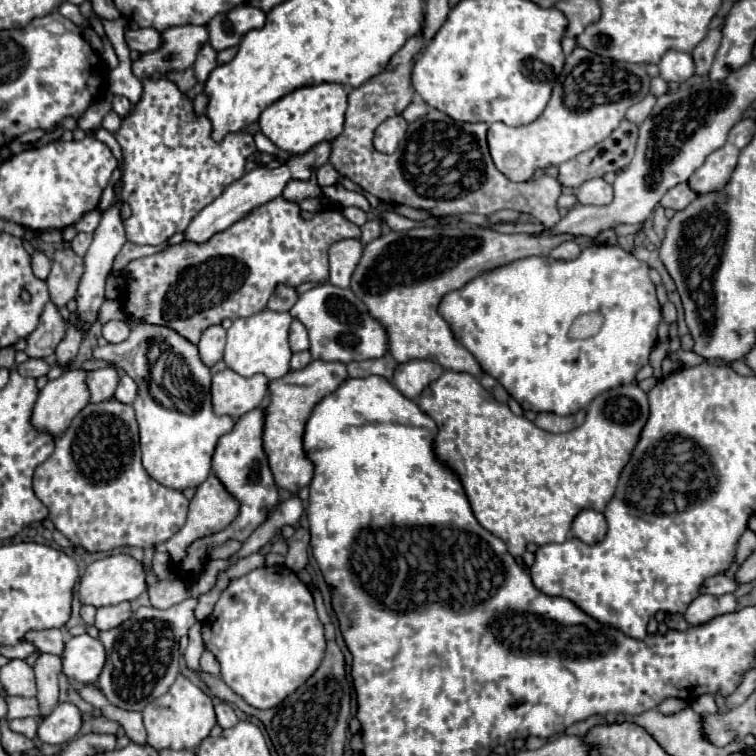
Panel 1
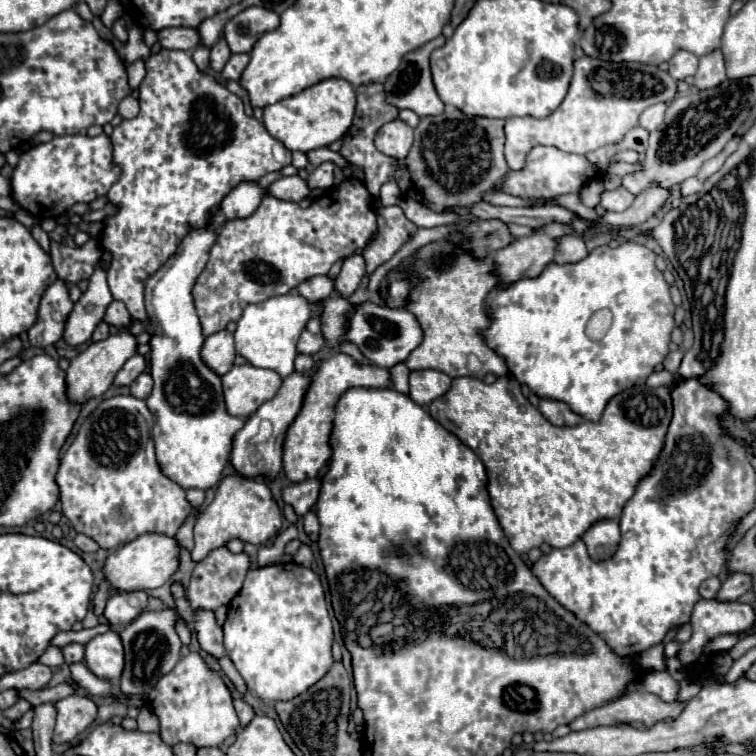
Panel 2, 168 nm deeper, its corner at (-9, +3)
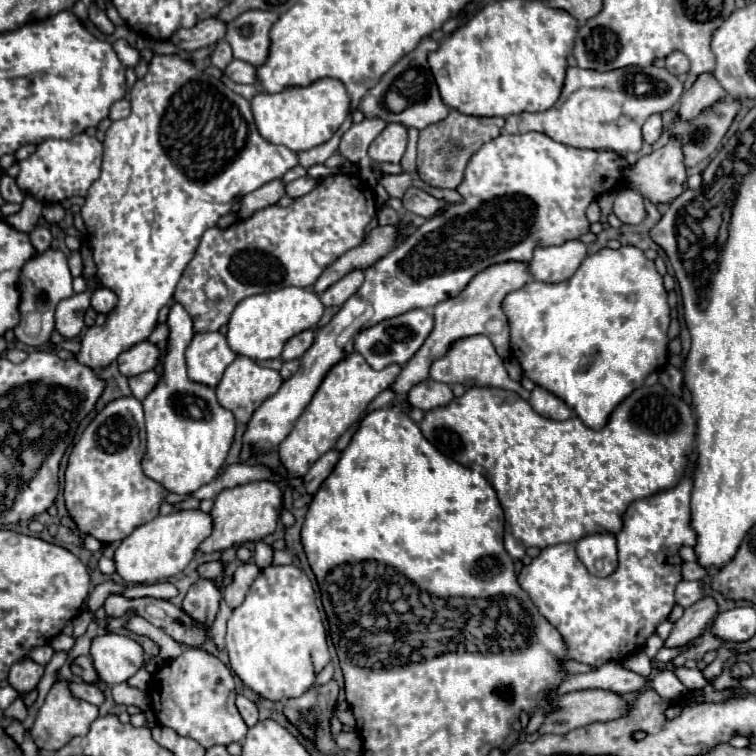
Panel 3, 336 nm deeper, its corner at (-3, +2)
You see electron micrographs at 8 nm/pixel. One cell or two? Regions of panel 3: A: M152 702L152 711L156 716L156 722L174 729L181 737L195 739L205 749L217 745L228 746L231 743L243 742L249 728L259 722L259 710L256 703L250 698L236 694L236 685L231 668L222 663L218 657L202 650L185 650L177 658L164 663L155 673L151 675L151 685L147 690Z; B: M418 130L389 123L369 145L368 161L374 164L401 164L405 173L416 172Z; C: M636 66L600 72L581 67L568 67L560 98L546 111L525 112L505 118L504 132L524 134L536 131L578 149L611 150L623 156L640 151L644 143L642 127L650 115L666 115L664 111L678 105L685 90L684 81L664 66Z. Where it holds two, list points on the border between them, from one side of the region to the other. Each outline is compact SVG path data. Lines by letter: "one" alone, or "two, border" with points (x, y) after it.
A: two, border (237, 695), (234, 699), (235, 705), (241, 718), (249, 727)
B: two, border (407, 128), (408, 137), (405, 151), (400, 160), (401, 163)
C: one

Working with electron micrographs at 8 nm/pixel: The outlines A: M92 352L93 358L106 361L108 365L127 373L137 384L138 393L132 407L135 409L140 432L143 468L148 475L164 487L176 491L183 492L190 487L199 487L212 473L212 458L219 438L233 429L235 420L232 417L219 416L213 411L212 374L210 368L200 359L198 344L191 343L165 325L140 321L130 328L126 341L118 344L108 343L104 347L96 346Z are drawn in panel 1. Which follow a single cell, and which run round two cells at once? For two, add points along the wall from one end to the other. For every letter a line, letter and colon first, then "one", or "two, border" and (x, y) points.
A: one

